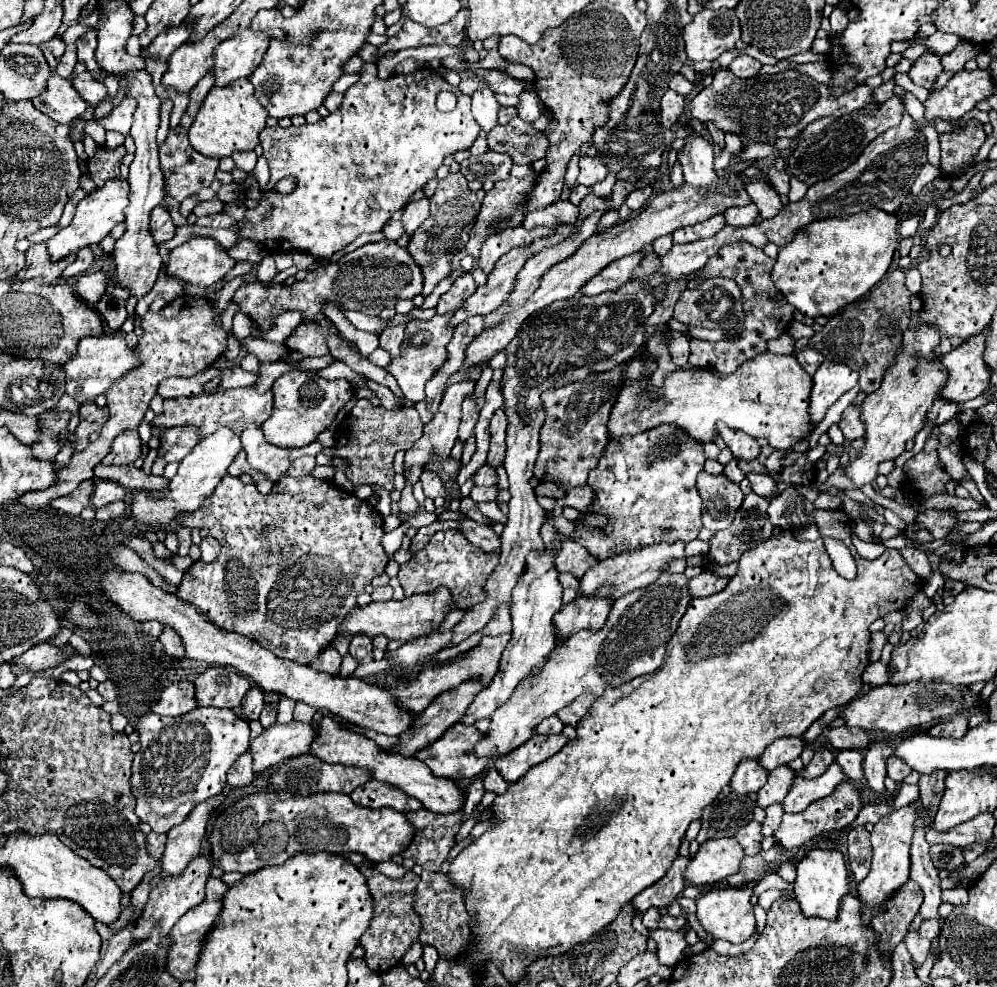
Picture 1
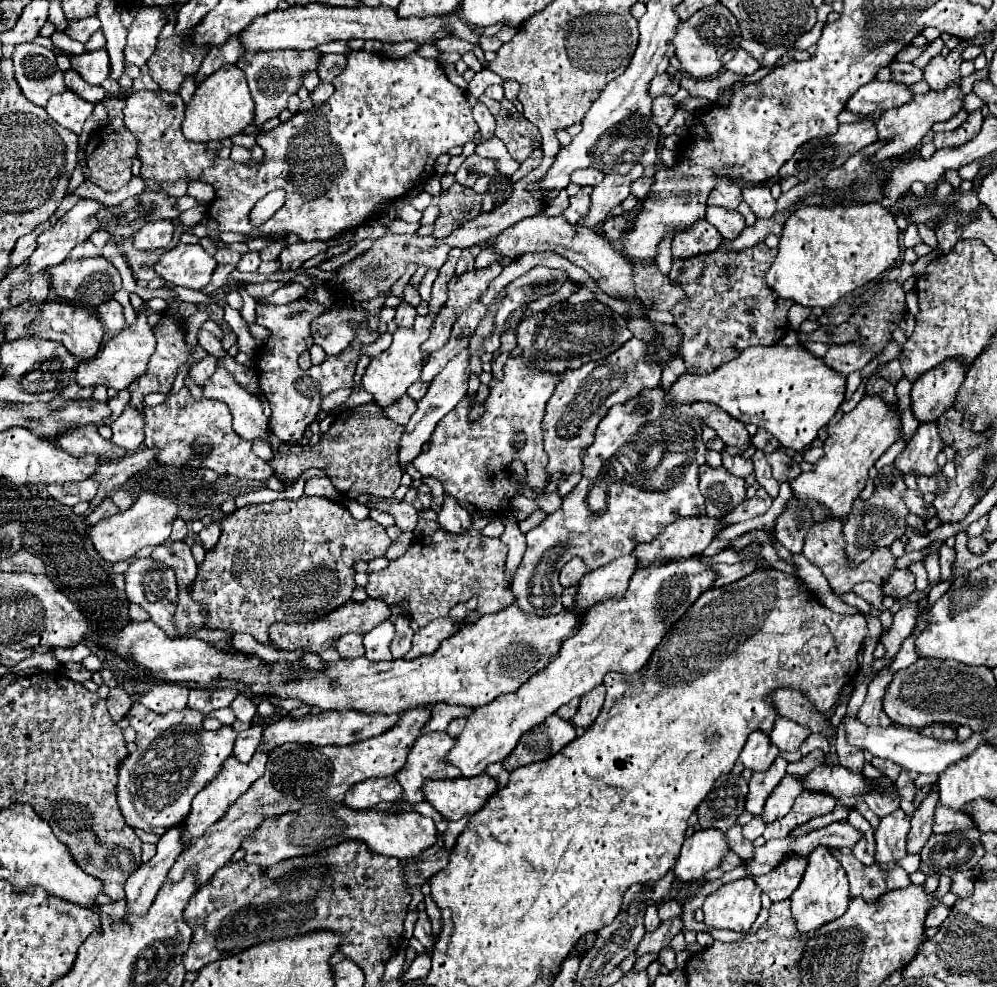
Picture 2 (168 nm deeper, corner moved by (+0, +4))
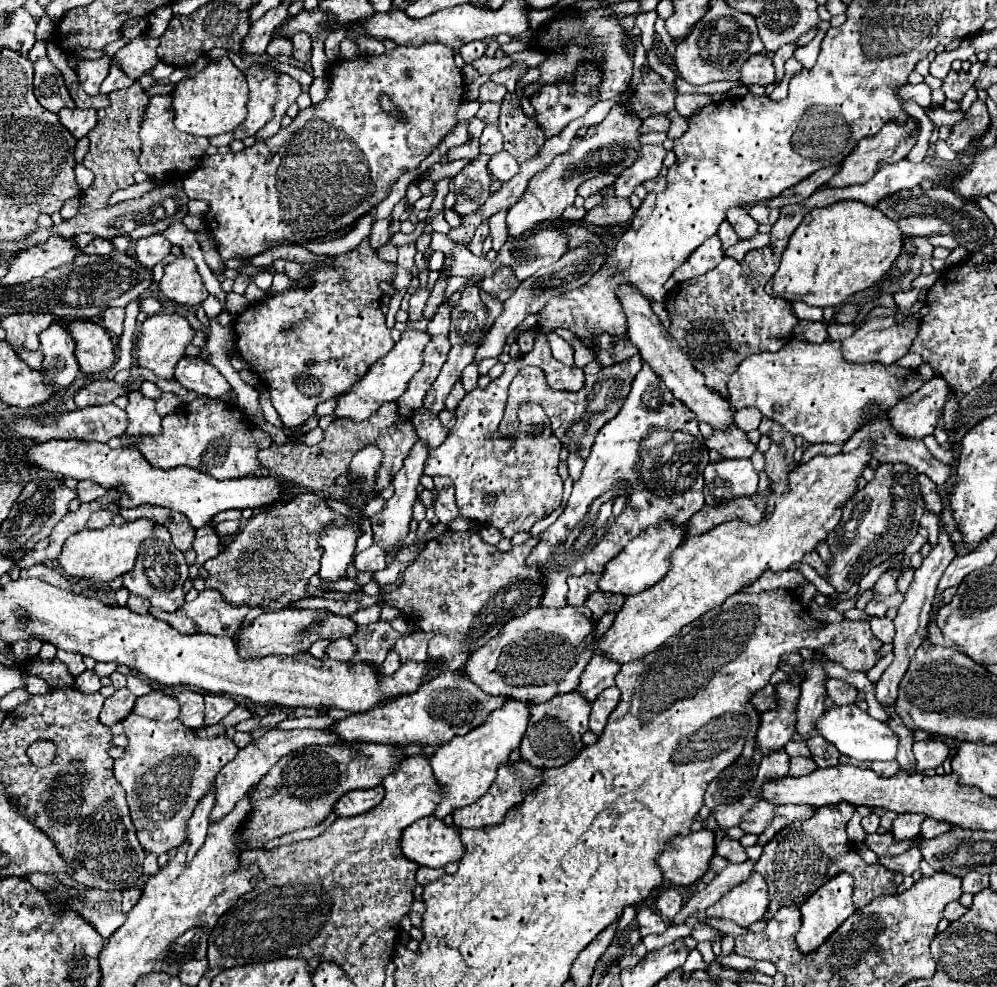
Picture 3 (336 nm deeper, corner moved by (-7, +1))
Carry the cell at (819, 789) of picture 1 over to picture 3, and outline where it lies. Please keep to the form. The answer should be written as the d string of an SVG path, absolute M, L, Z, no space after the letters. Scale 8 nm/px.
M758 800L750 812L746 812L740 820L740 828L746 832L746 834L760 834L766 824L770 822L770 816L774 814L774 804L766 804L766 800Z

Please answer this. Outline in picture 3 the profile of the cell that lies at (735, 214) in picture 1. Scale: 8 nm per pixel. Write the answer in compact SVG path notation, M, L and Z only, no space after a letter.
M724 220L724 222L720 224L720 228L718 228L718 238L720 238L720 242L722 242L722 248L728 248L728 246L732 246L732 244L738 242L738 236L734 236L734 228L730 228L730 222L728 222L728 220Z

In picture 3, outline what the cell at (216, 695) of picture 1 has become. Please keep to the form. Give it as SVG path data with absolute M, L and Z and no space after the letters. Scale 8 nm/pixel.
M206 694L206 716L204 724L212 726L218 724L226 714L230 714L236 708L236 700L230 696L216 696L216 694Z

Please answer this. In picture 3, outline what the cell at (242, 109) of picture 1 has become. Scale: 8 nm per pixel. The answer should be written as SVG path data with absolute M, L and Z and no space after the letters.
M220 56L198 72L196 76L182 78L172 90L174 126L182 132L194 136L216 136L222 132L232 132L246 118L248 84L242 70L238 70L230 58Z

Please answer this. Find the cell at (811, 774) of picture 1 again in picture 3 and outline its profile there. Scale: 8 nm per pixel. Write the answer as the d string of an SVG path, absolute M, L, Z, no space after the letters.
M790 758L790 770L788 776L806 776L814 772L818 766L812 758Z

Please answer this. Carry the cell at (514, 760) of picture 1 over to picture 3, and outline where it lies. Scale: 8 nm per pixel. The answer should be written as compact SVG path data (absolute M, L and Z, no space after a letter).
M576 690L570 694L556 696L544 704L530 706L528 728L520 742L522 758L542 768L558 768L568 764L584 748L582 734L588 730L588 716L590 716L590 702Z

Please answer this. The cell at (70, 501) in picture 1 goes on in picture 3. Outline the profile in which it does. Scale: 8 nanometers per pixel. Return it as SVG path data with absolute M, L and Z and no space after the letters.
M92 480L78 482L78 500L80 502L92 502L104 494L106 494L106 488L102 488L100 484L96 484Z

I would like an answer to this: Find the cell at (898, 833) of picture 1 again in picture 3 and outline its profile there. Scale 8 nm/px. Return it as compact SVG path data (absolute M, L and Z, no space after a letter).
M898 814L898 818L894 820L894 830L892 830L894 838L908 840L908 838L916 836L924 818L926 818L924 814Z

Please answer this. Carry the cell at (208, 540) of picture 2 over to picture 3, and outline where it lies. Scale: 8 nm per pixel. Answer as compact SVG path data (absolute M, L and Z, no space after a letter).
M238 520L220 522L220 524L216 526L216 530L218 530L218 536L222 536L222 538L226 538L226 536L234 536L234 534L238 532L238 528L240 528L240 522L238 522Z

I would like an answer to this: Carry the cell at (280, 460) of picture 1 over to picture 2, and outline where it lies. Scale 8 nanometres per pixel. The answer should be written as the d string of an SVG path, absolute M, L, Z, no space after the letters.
M217 369L207 385L203 385L203 395L209 399L219 399L229 405L233 415L233 429L247 441L265 439L269 441L267 417L261 409L261 403L255 395L243 389L235 379L225 371Z

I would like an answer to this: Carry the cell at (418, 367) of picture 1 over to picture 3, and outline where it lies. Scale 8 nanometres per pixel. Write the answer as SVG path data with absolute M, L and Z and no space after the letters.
M416 330L402 332L400 342L396 342L396 346L382 360L374 362L368 368L368 372L348 392L344 392L344 394L340 394L336 398L334 416L336 418L350 418L350 420L362 422L362 420L370 418L384 402L398 400L398 396L402 396L402 392L406 390L410 378L422 366L422 350L424 350L424 346L428 342L430 342L430 338L426 336L426 332L416 332Z

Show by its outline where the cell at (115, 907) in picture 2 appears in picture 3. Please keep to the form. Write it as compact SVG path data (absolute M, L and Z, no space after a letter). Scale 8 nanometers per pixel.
M130 888L130 890L124 890L122 892L122 910L124 912L128 912L138 900L140 900L140 894L142 894L142 890L140 888Z

